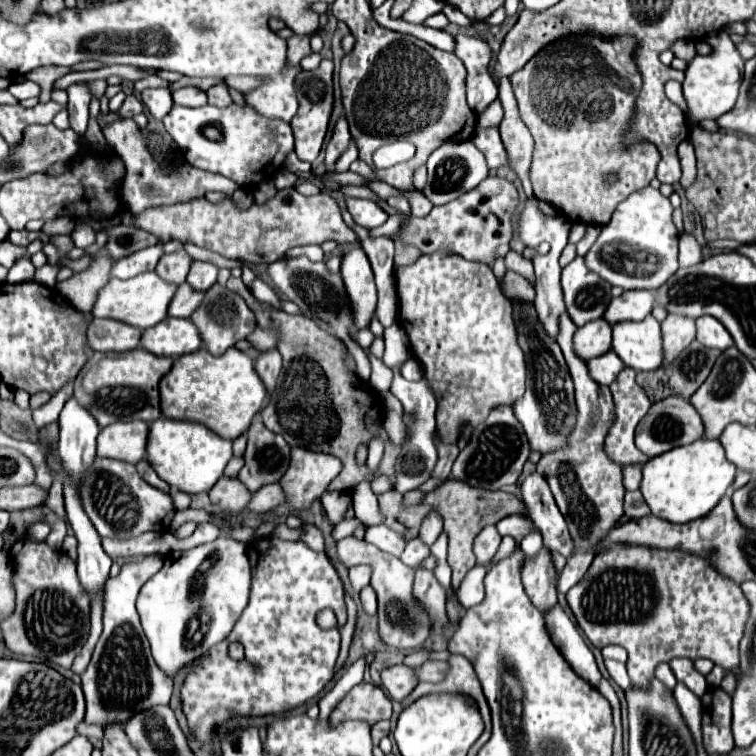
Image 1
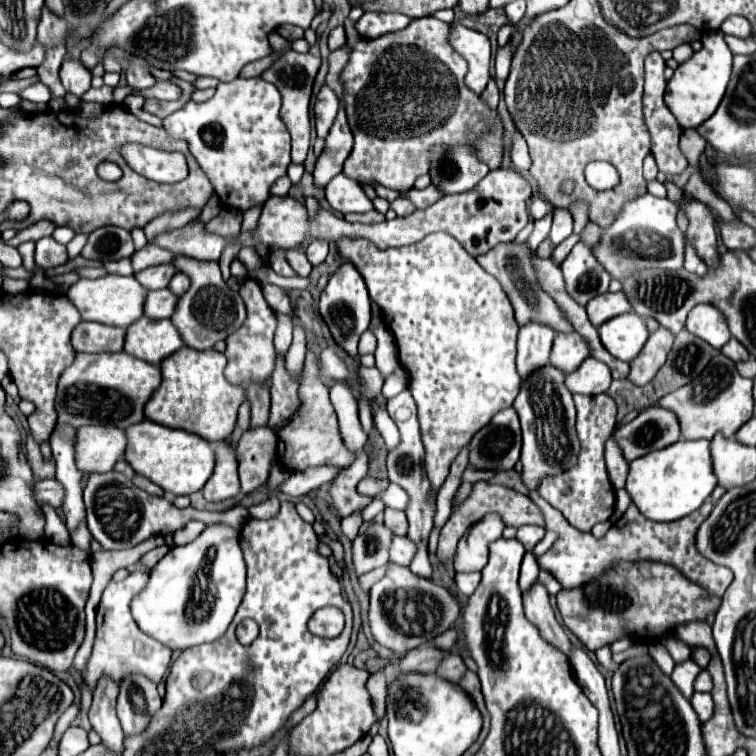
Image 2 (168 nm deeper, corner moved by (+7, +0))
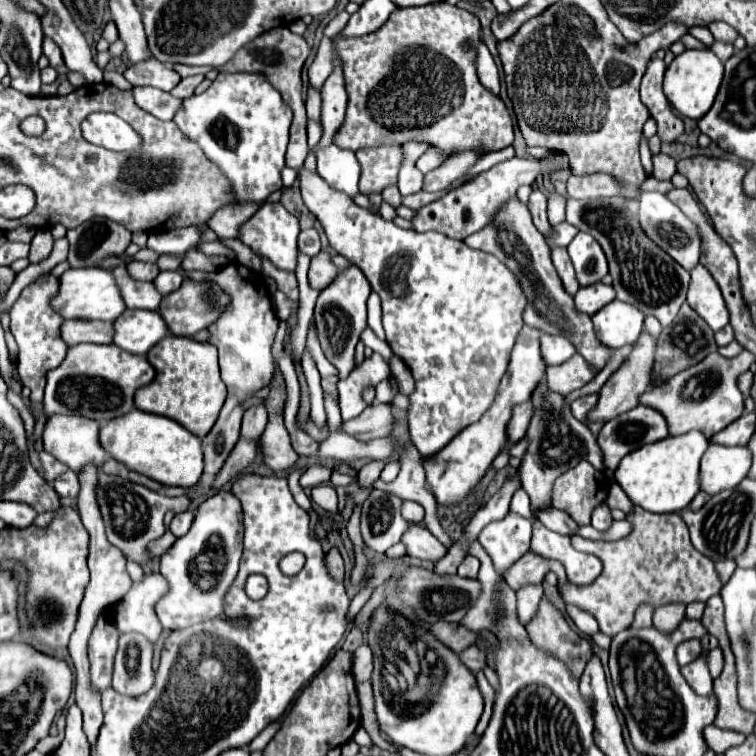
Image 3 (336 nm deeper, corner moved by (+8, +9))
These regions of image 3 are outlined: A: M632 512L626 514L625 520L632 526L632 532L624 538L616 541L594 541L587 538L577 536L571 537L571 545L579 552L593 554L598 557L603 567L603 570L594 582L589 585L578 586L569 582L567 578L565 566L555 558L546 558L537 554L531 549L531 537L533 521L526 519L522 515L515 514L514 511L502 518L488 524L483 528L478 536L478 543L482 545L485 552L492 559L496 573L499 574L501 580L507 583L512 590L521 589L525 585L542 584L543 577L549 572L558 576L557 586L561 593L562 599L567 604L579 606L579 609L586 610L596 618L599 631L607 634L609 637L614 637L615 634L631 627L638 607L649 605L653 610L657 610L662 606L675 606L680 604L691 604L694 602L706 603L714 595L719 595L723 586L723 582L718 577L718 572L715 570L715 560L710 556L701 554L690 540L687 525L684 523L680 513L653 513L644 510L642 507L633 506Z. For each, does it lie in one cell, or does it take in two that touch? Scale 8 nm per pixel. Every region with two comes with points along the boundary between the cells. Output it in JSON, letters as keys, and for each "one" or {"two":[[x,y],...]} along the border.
{"A":{"two":[[530,549],[504,573],[504,579]]}}

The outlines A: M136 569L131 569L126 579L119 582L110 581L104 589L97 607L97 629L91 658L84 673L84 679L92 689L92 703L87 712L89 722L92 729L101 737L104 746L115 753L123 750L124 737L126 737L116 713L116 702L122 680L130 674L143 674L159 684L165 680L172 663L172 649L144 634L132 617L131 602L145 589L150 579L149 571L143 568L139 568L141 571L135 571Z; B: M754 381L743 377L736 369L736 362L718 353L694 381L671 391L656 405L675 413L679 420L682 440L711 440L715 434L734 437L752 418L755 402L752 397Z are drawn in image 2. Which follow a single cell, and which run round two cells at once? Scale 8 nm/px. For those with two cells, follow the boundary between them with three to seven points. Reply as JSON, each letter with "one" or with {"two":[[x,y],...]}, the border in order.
{"A":{"two":[[119,684],[114,679],[102,675],[96,681],[94,690]]},"B":"one"}

